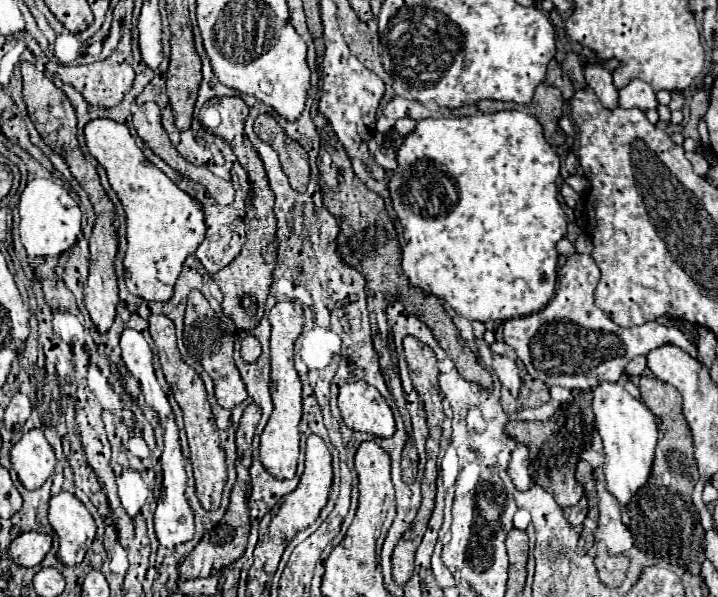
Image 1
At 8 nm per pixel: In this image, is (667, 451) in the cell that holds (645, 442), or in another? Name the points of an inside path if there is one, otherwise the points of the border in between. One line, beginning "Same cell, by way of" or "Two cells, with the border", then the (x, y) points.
Two cells, with the border (634, 497), (647, 485), (647, 481), (650, 479), (655, 460), (655, 451), (657, 443), (659, 443), (658, 428)

